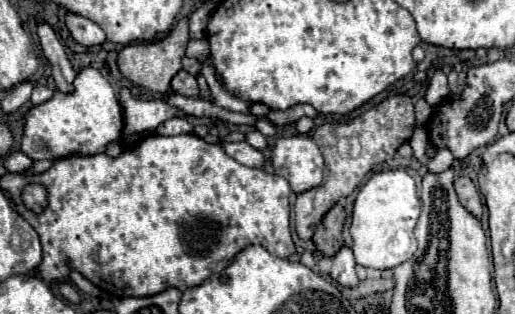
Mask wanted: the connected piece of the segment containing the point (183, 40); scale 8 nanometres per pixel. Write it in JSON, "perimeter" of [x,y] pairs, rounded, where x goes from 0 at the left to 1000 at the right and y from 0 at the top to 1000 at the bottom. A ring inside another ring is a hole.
{"perimeter":[[[367,51],[351,57],[336,96],[309,134],[289,134],[289,140],[250,140],[231,159],[227,204],[235,236],[254,255],[266,274],[278,274],[301,299],[320,299],[328,287],[328,261],[344,223],[351,223],[351,185],[359,172],[359,146],[367,134]]]}

